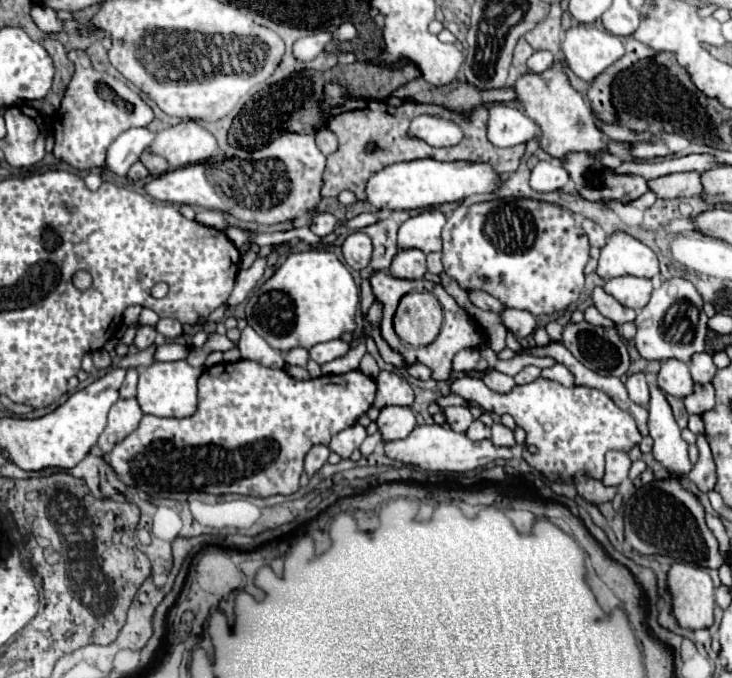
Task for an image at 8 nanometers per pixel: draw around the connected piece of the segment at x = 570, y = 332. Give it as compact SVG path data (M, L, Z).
M587 321L569 323L563 331L563 345L577 361L599 375L621 377L629 369L627 345L617 329L595 327Z

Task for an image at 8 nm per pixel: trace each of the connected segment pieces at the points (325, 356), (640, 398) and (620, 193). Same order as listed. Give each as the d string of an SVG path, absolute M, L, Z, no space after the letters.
M341 339L327 341L327 343L319 343L317 347L311 347L309 349L311 359L317 361L319 365L325 365L325 363L337 359L337 357L343 357L347 351L349 351L349 343L345 343Z
M635 373L627 379L625 383L629 397L637 403L637 405L647 405L649 403L649 385L647 385L647 377L643 373Z
M567 153L561 157L561 165L565 167L565 171L569 173L571 181L575 183L575 189L577 193L591 201L591 203L599 203L599 205L607 205L607 203L613 203L613 201L619 201L619 203L631 203L635 199L639 199L643 193L649 191L647 187L647 181L639 175L617 175L613 169L601 165L601 159L593 153Z

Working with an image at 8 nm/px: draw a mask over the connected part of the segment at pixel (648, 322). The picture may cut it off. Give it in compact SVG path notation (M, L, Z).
M669 279L657 287L649 303L637 313L635 319L637 335L635 347L645 359L679 359L689 363L695 353L705 351L707 337L707 315L703 313L703 299L697 293L695 285L687 279Z

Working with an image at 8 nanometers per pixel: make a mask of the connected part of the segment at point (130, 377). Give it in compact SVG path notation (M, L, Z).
M127 369L127 377L125 377L125 381L123 381L121 389L119 389L119 397L121 397L121 399L131 399L131 397L135 397L137 377L139 377L137 369Z

